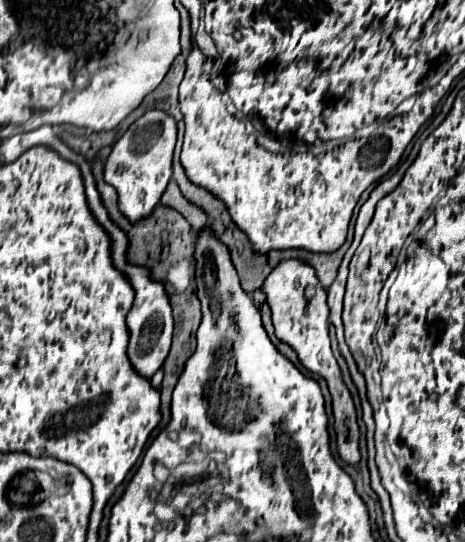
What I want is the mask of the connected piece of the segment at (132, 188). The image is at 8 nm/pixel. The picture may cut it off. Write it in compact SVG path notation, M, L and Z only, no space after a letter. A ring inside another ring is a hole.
M149 109L117 139L105 161L105 181L117 189L119 209L131 219L147 217L159 203L171 179L171 155L177 141L177 125L171 115L161 109Z

